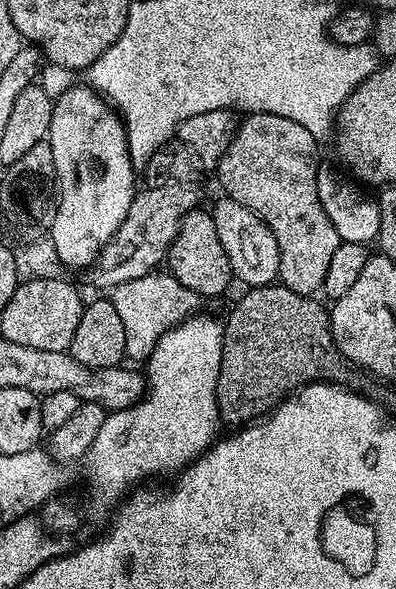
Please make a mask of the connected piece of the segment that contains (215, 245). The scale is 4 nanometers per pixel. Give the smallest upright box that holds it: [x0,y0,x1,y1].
[166,208,233,300]

